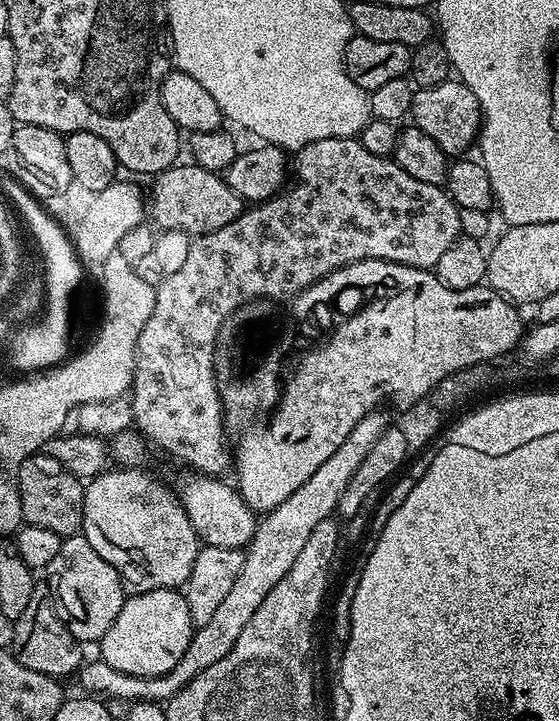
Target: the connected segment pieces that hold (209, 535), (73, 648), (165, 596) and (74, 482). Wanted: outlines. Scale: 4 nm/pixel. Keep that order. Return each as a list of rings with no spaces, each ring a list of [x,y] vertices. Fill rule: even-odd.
[[[188,474],[180,484],[178,499],[190,518],[190,526],[194,526],[197,536],[204,544],[243,550],[252,540],[258,516],[244,503],[239,491],[231,483],[223,484],[222,481],[223,479],[203,474]]]
[[[47,582],[36,583],[34,594],[22,613],[22,618],[16,620],[14,642],[10,649],[12,655],[18,662],[22,662],[22,666],[38,670],[38,674],[65,678],[71,672],[72,675],[79,673],[85,663],[86,655],[80,648],[83,648],[81,641],[76,640],[74,634],[70,634],[70,630],[64,625],[64,618],[52,597],[52,587]]]
[[[163,588],[162,590],[150,590],[129,595],[124,601],[122,610],[118,610],[118,618],[110,630],[106,630],[103,640],[99,641],[99,659],[105,660],[110,667],[122,674],[134,674],[135,676],[161,676],[172,672],[174,666],[186,654],[186,646],[190,646],[194,625],[190,618],[190,610],[186,606],[186,598],[183,591],[175,588]]]
[[[43,454],[26,458],[18,470],[24,524],[42,526],[42,530],[54,530],[54,534],[62,538],[77,535],[84,527],[84,489],[82,481],[58,466],[54,458]]]

